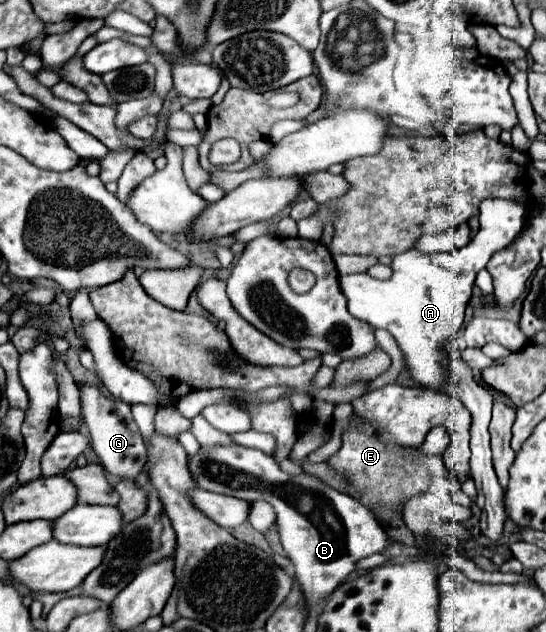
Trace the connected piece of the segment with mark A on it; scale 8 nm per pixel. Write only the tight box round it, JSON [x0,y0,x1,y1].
[339,200,527,390]

